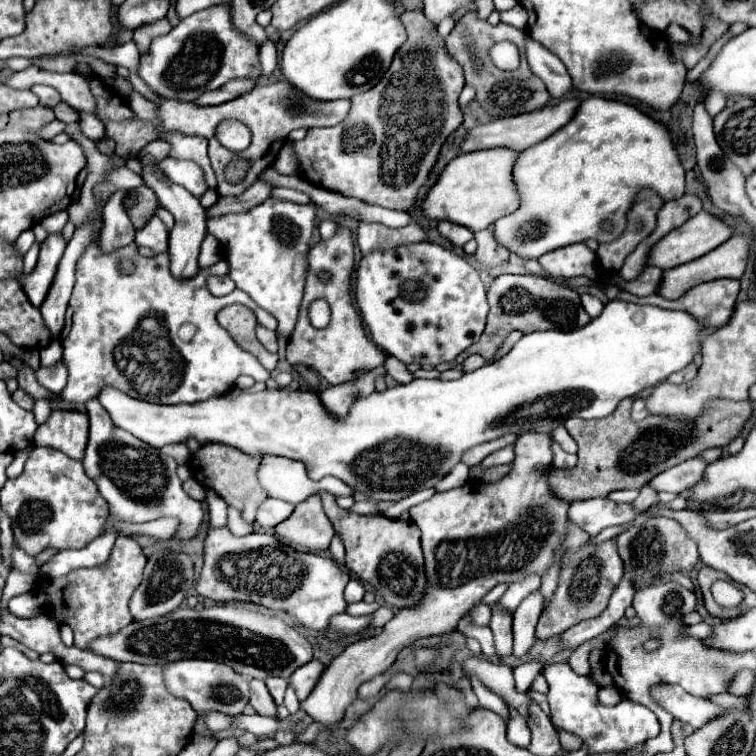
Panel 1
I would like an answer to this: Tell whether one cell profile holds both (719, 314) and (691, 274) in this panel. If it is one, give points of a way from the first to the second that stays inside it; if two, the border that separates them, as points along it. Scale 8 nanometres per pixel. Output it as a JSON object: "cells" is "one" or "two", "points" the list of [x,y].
{"cells":"two","points":[[658,293],[665,299],[675,300],[684,295],[691,287],[706,283],[707,281],[722,278],[739,280]]}

